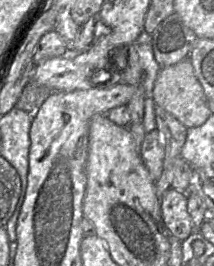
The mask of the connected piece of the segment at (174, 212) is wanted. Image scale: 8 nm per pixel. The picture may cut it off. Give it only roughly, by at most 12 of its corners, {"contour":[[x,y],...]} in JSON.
{"contour":[[169,188],[160,198],[168,233],[179,241],[194,231],[187,193]]}

